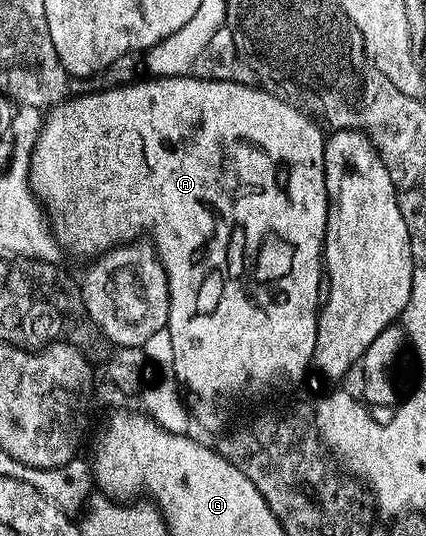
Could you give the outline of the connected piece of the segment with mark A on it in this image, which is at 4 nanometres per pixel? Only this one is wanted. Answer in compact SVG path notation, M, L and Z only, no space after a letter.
M191 76L149 77L147 81L145 86L133 84L119 86L111 92L80 94L68 100L72 102L58 103L56 110L49 114L47 111L32 149L32 159L28 161L28 183L46 211L54 237L69 255L77 254L80 258L92 260L107 250L113 250L115 246L135 242L141 236L150 239L168 277L170 308L166 329L170 332L170 341L174 343L171 373L176 375L177 383L185 391L188 389L192 393L190 414L195 425L197 422L208 430L223 431L229 425L227 422L232 409L243 398L264 402L267 398L290 393L307 376L308 366L310 370L316 357L316 320L322 305L324 233L328 219L328 193L324 175L326 134L301 110L289 108L273 94L258 92L255 85L225 84Z

